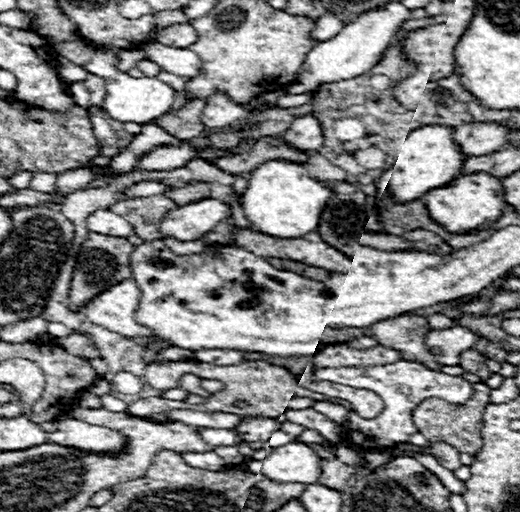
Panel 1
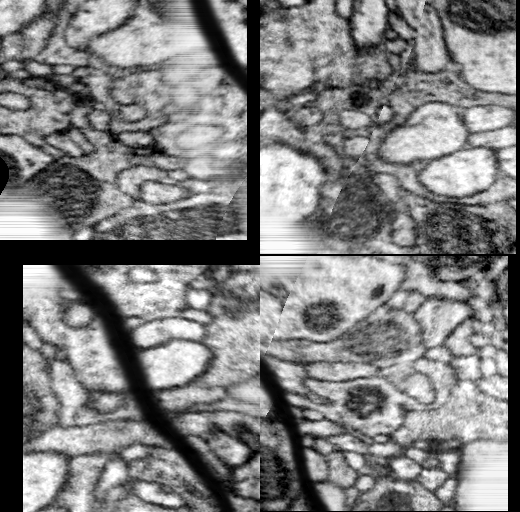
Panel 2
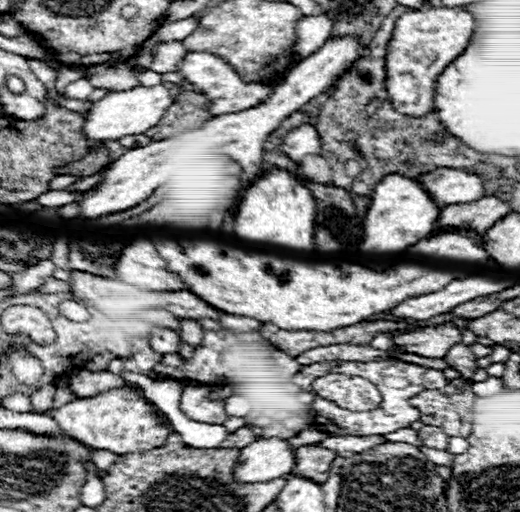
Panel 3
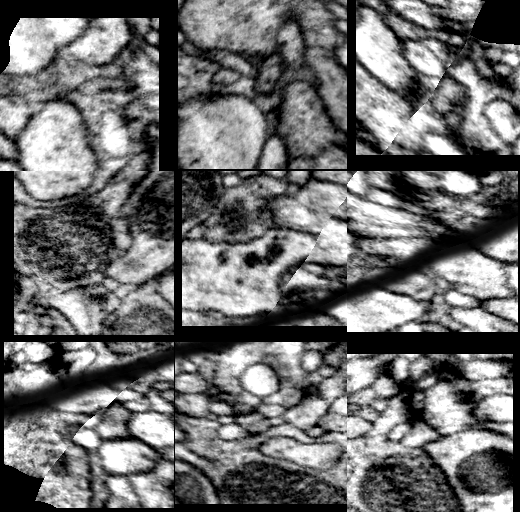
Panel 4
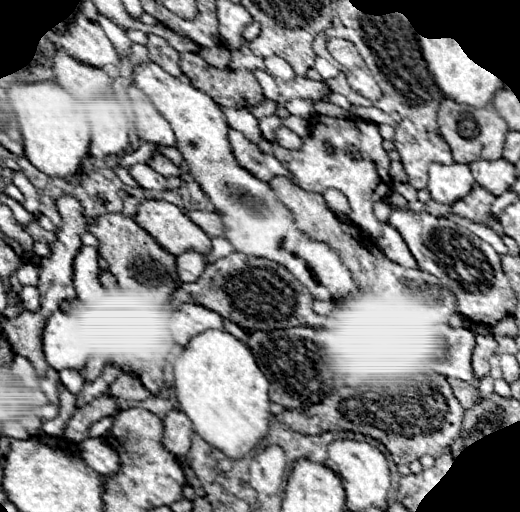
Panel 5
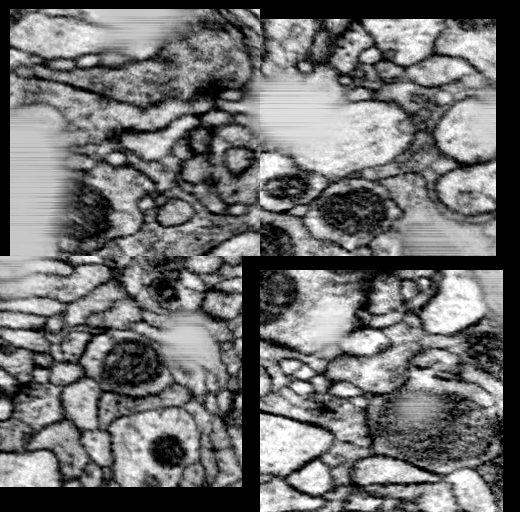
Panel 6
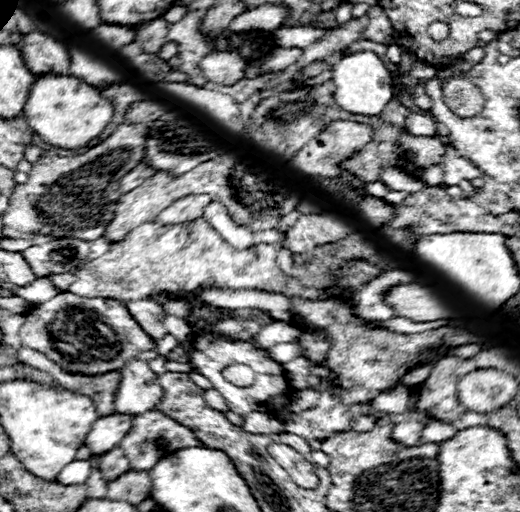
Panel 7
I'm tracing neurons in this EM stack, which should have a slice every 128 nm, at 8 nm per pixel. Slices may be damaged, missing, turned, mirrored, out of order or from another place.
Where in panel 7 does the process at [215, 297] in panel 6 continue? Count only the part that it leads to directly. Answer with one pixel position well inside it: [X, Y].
[12, 262]

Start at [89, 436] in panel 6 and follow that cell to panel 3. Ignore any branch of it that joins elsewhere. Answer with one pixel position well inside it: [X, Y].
[301, 501]

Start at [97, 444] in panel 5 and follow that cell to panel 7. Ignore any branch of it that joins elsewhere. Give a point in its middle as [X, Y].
[267, 18]

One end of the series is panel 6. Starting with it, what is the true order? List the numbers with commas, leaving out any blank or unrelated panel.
6, 7, 5, 4, 2, 1, 3

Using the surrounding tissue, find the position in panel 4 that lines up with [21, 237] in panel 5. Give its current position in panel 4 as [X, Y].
[470, 177]

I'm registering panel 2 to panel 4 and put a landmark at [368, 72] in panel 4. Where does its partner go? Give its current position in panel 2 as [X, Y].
[190, 376]

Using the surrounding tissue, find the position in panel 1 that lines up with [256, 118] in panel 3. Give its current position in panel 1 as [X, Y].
[253, 120]

